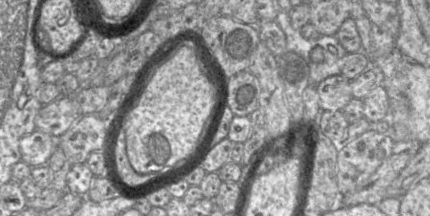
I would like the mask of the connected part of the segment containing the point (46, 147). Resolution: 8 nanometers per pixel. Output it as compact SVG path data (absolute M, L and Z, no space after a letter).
M35 130L20 140L21 161L30 167L46 165L55 148L56 139L39 130Z

